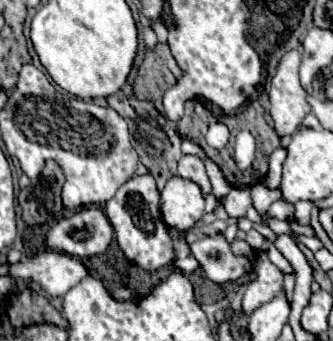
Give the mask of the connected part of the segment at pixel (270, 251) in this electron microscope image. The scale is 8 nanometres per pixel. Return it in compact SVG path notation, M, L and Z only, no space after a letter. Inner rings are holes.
M266 240L266 244L264 244L264 250L266 250L266 254L268 254L268 258L282 270L282 272L292 272L292 268L290 268L290 264L288 264L288 260L278 252L278 248L272 244L272 242L268 242Z

